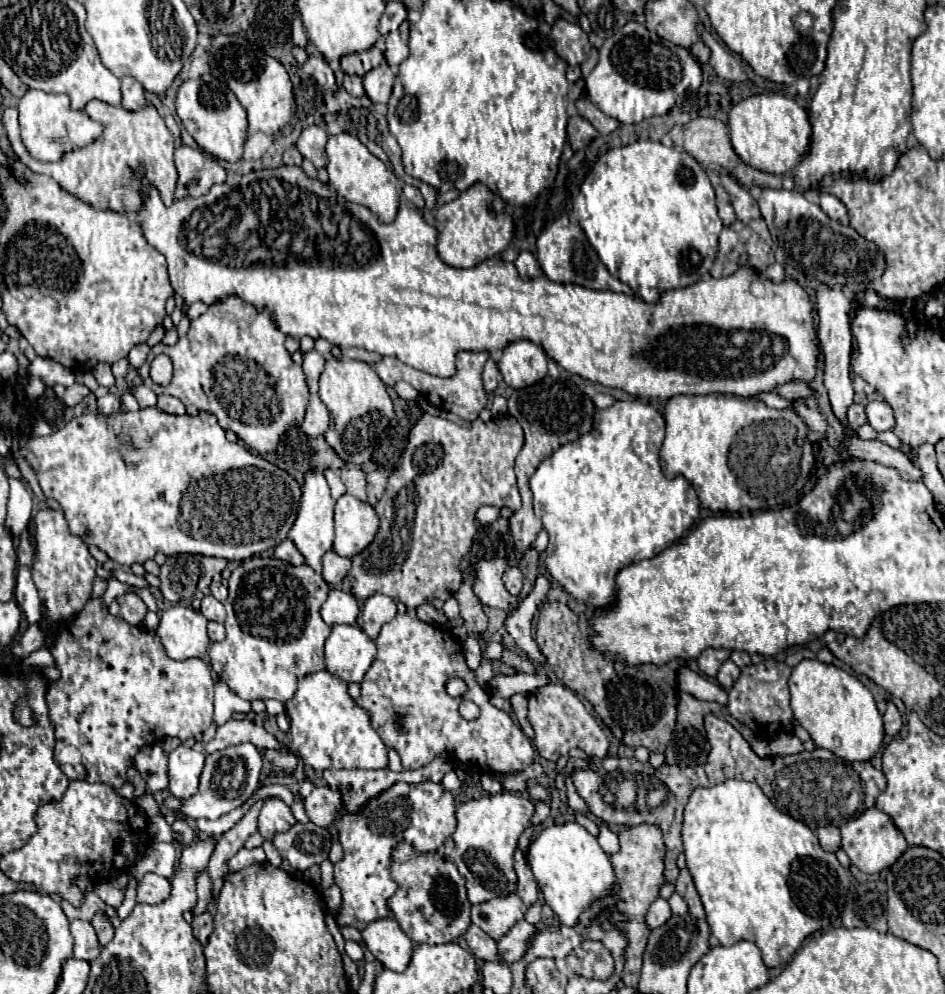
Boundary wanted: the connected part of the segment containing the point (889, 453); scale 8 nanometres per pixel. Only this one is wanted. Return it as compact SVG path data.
M848 432L844 436L844 442L842 442L842 448L850 454L850 456L856 456L856 458L864 458L864 460L876 460L884 466L892 466L896 468L902 478L906 480L918 480L922 478L922 472L918 466L914 466L910 462L910 458L906 458L904 452L900 450L894 450L886 444L882 444L880 440L862 440L858 434L852 434Z

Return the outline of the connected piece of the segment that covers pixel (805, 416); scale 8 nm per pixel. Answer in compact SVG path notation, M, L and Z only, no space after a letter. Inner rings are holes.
M794 400L792 408L804 420L804 424L808 426L808 442L814 444L814 438L820 440L820 438L826 436L826 420L824 420L824 416L818 410L808 408L804 404L804 400Z

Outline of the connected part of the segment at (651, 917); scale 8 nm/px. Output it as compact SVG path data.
M656 898L656 900L650 904L650 908L648 908L646 922L648 922L650 928L658 928L658 926L662 926L670 916L672 916L672 912L670 912L668 902L666 902L664 898Z

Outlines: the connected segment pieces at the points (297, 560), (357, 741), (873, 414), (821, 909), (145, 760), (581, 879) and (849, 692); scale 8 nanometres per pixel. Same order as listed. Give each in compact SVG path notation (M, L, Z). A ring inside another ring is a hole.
M286 538L280 546L276 546L274 556L280 558L280 560L284 560L284 562L290 562L294 566L304 564L304 556L300 556L300 550L296 550L296 546L294 546L294 542L290 538Z
M328 670L300 678L296 694L284 706L290 718L290 746L314 772L324 772L328 768L378 770L388 766L386 746L372 728L368 710L356 706L356 700L348 694L348 682L340 682L340 678L328 674Z
M872 400L872 402L868 402L864 406L864 410L866 410L868 424L876 432L892 430L892 426L894 426L894 414L892 414L892 408L884 400Z
M726 780L718 786L712 786L712 788L696 788L686 804L686 810L684 810L684 828L682 828L682 842L684 842L684 856L686 856L686 868L688 872L692 874L692 880L696 884L696 890L702 898L702 904L704 904L704 910L706 910L706 918L708 918L708 924L710 924L710 932L712 936L716 936L720 940L722 946L732 946L734 942L738 940L750 940L754 942L760 952L762 952L762 958L764 958L764 964L768 968L776 968L776 966L784 966L790 962L792 954L798 950L798 946L802 946L804 938L818 932L818 930L826 930L830 928L830 914L834 912L840 912L840 906L844 902L844 896L848 892L848 886L850 886L850 872L846 868L840 866L840 862L836 860L834 854L830 852L824 852L816 840L816 846L814 846L814 832L800 820L794 820L792 816L788 814L782 814L780 810L774 808L774 804L764 796L764 792L752 784L752 782L740 782L740 780Z
M160 744L142 746L132 758L132 766L140 772L140 776L146 782L148 792L162 792L168 788L168 776L166 776L166 754L160 748Z
M576 822L542 830L528 848L528 864L544 892L546 904L564 926L576 926L580 914L596 900L606 898L616 886L616 874L608 854L600 848L598 840Z
M802 660L790 674L790 706L816 746L852 760L870 760L884 740L882 716L872 692L852 674L820 660Z

